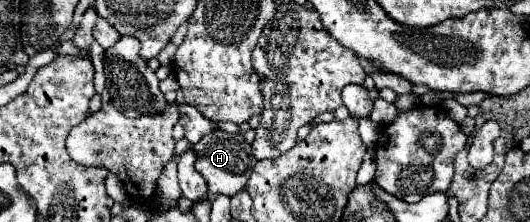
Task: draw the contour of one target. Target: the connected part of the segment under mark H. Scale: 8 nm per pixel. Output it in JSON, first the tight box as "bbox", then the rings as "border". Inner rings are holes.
{"bbox":[192,130,256,196],"border":[[[224,130],[212,132],[206,138],[202,138],[198,144],[192,146],[198,160],[196,160],[196,170],[204,176],[208,184],[208,196],[214,194],[224,194],[224,196],[236,196],[240,190],[246,190],[246,182],[250,178],[250,172],[256,164],[256,158],[252,154],[250,144],[246,144],[242,134],[228,134]]]}

